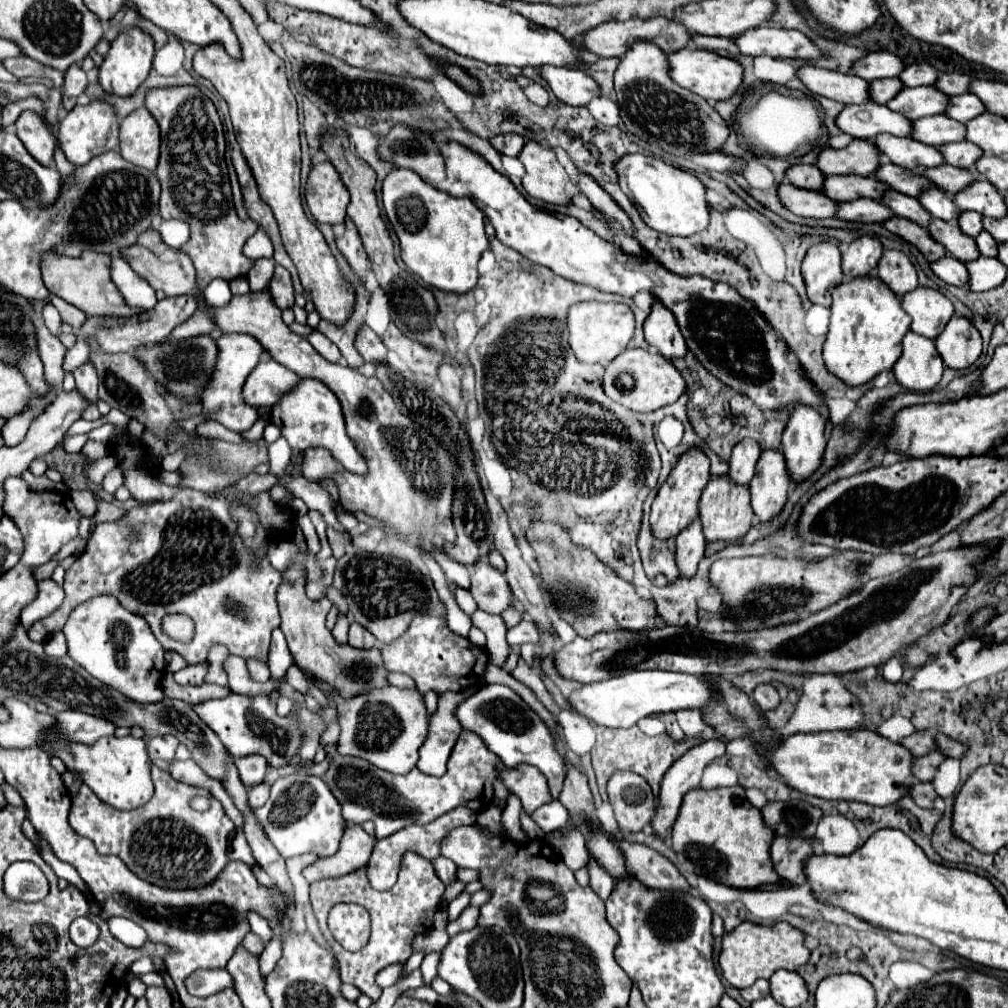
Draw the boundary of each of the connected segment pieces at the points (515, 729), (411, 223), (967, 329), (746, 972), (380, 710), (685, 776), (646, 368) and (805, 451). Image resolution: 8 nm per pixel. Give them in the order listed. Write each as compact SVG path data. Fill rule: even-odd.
M485 685L459 705L457 717L465 731L481 735L485 745L503 761L505 767L509 769L515 769L517 765L537 767L547 779L551 799L559 797L563 789L563 779L567 775L565 757L557 751L551 729L513 689L509 689L507 685Z
M393 169L383 181L383 205L399 237L401 259L409 271L419 275L427 285L451 293L467 293L477 285L477 263L483 251L489 247L489 237L485 235L485 215L471 199L451 197L449 193L423 181L411 169Z
M953 315L945 331L935 339L935 347L949 369L965 369L981 355L981 335L969 319Z
M743 921L739 927L723 935L723 945L719 953L719 967L723 977L737 989L751 987L757 979L769 979L775 971L787 969L797 971L807 963L811 951L803 945L803 933L789 923L773 923L759 925L751 921ZM743 985L743 987L739 987Z
M303 671L303 675L323 691L323 695L329 695L337 705L339 725L341 725L341 737L339 737L339 753L341 755L353 755L361 757L375 767L389 771L389 773L409 773L417 759L419 759L419 747L423 745L427 733L429 733L429 721L427 721L427 709L423 695L415 689L399 689L399 687L385 687L385 689L373 689L373 693L361 693L361 697L351 697L349 701L341 701L329 685L321 685L321 681L313 681L309 673Z
M705 741L697 747L693 747L691 751L687 751L677 763L673 763L673 767L665 773L663 777L663 783L661 783L661 793L659 793L659 805L657 805L657 813L653 817L653 823L651 823L651 829L655 835L663 835L665 829L669 829L673 825L673 819L677 819L677 813L679 813L679 807L681 807L681 801L683 801L683 795L691 789L695 789L701 781L701 775L703 775L703 769L717 757L725 755L725 743L721 741Z
M625 349L605 367L601 385L603 393L611 401L639 413L649 413L659 407L665 407L677 401L685 391L685 381L681 373L665 357L657 355L655 349Z
M797 405L791 411L789 423L783 431L783 441L781 441L781 453L785 457L785 465L787 465L787 473L789 479L793 483L803 483L807 481L821 465L823 459L823 451L825 451L825 425L827 419L821 417L821 413L817 409L811 409L809 405Z

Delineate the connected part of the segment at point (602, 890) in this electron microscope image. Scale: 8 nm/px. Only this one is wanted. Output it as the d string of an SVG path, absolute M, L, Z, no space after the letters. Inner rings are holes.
M589 857L589 863L587 863L587 871L589 871L589 877L591 877L591 889L601 897L601 899L607 899L615 887L615 879L593 859Z

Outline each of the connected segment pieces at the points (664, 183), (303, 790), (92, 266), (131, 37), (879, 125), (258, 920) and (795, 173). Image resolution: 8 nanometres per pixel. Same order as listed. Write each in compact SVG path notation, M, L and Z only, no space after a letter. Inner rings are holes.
M631 153L621 157L615 163L619 185L627 193L627 197L637 205L641 219L651 229L665 233L665 235L695 235L703 231L709 223L709 207L705 201L705 187L703 183L683 169L667 165L661 159L651 155Z
M307 773L277 779L271 785L269 801L261 809L253 809L253 815L257 817L257 823L265 831L267 839L285 859L303 853L317 853L319 857L333 855L343 837L341 805L321 777L311 777Z
M85 251L79 259L47 255L41 263L41 271L45 287L53 295L81 309L87 317L133 317L143 313L143 309L129 307L111 281L111 255L101 255L95 251Z
M131 27L111 43L111 49L107 57L103 59L103 65L99 67L99 83L107 93L115 93L121 97L127 97L135 93L135 89L147 79L151 63L153 63L153 53L155 53L155 43L151 35L143 33L139 27Z
M861 103L861 105L845 105L845 109L837 115L835 125L851 135L853 139L873 139L879 133L891 133L897 137L911 135L911 121L893 113L885 105Z
M247 913L247 921L249 921L249 927L251 927L251 933L257 933L265 943L271 941L269 923L259 913Z
M791 165L785 171L785 177L791 185L799 189L813 189L813 191L817 191L823 181L823 175L815 165Z

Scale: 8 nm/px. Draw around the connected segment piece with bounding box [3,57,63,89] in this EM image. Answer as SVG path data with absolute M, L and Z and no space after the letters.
M29 57L5 59L3 65L5 65L5 69L7 69L9 73L13 73L17 79L23 79L23 77L49 77L49 79L53 79L53 83L55 83L57 89L63 85L63 73L45 67L45 65L41 65L39 61L35 61L35 59L29 59Z

